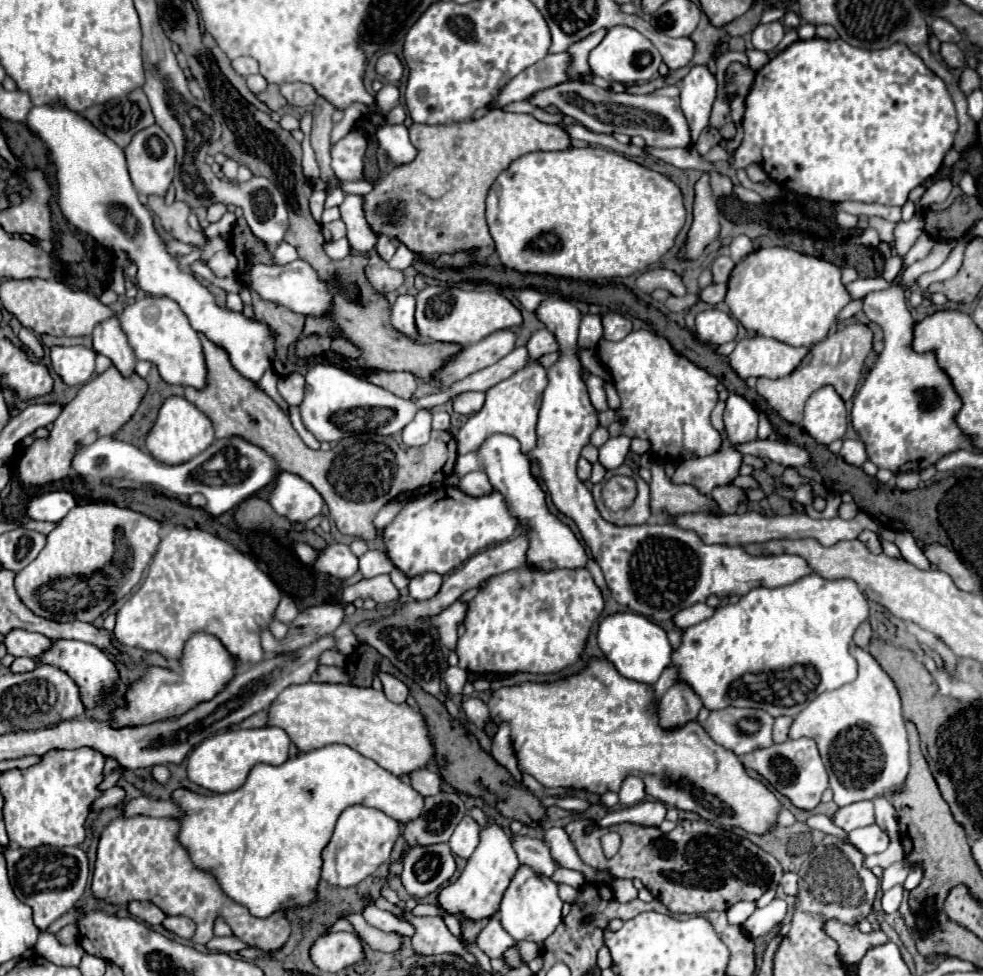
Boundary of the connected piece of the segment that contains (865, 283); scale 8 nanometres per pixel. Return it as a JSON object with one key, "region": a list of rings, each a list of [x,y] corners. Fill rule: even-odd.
{"region":[[[860,278],[860,280],[856,280],[856,282],[850,282],[846,288],[848,288],[848,292],[850,292],[850,296],[854,298],[854,296],[864,296],[864,294],[868,294],[870,290],[872,290],[872,280],[870,278]]]}

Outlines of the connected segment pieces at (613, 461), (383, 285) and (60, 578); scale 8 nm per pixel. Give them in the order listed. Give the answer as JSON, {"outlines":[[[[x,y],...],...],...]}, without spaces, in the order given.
{"outlines":[[[[626,434],[610,438],[606,444],[600,446],[600,464],[604,468],[618,468],[624,464],[628,452],[630,452],[632,438]]],[[[370,256],[368,266],[366,266],[366,276],[370,280],[370,284],[380,292],[380,294],[388,294],[392,290],[396,290],[398,286],[404,284],[404,274],[400,270],[392,270],[382,258],[378,256]]],[[[84,504],[68,512],[48,534],[46,548],[16,574],[20,600],[38,616],[56,622],[94,622],[140,580],[160,542],[160,524],[130,508]]]]}

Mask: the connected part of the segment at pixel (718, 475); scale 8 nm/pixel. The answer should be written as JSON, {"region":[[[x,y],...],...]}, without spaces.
{"region":[[[726,446],[710,456],[682,460],[672,476],[674,484],[690,484],[702,494],[710,494],[714,486],[732,482],[738,476],[742,454],[732,446]]]}

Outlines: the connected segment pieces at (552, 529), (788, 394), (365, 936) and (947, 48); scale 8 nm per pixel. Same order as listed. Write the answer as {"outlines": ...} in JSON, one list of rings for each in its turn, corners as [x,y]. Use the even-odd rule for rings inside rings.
{"outlines":[[[[494,434],[488,438],[478,452],[470,452],[464,456],[458,456],[456,460],[456,472],[460,476],[472,472],[472,470],[486,470],[492,486],[496,492],[504,496],[508,502],[510,512],[520,520],[520,524],[526,524],[530,530],[526,532],[530,538],[530,548],[526,552],[528,566],[540,568],[540,570],[554,570],[554,568],[586,568],[588,556],[584,552],[584,546],[578,542],[578,538],[572,534],[572,530],[562,524],[556,516],[552,516],[544,502],[544,490],[536,482],[536,478],[530,474],[530,460],[526,454],[520,452],[520,444],[512,436]]],[[[850,324],[844,326],[842,330],[830,334],[828,338],[824,338],[822,342],[814,344],[810,348],[810,358],[800,364],[792,374],[784,376],[784,378],[758,378],[756,390],[760,396],[764,396],[768,400],[768,404],[788,422],[798,424],[802,420],[802,412],[804,412],[804,404],[806,400],[822,386],[830,384],[834,386],[834,390],[840,394],[840,398],[844,402],[848,402],[854,392],[856,386],[862,380],[862,370],[864,370],[864,360],[868,358],[872,350],[872,330],[866,324]]],[[[348,912],[348,914],[344,914],[344,918],[354,926],[360,940],[364,944],[368,944],[372,950],[380,950],[380,952],[388,952],[388,954],[398,954],[402,950],[402,946],[404,946],[402,934],[398,934],[398,932],[382,932],[382,930],[370,926],[356,912]]],[[[942,42],[940,46],[940,54],[944,58],[944,62],[952,68],[964,68],[964,52],[960,50],[958,44],[950,44],[950,42]]]]}

